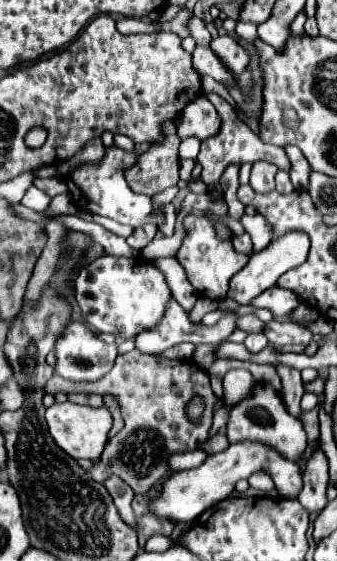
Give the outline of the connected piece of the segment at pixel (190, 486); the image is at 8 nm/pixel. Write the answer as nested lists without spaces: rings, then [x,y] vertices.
[[[244,440],[230,444],[218,454],[210,454],[206,462],[198,468],[172,472],[170,478],[164,482],[162,492],[158,492],[158,498],[152,502],[152,512],[174,522],[194,522],[196,518],[200,518],[202,512],[228,498],[238,480],[246,480],[254,472],[268,472],[268,476],[274,480],[276,490],[284,498],[296,498],[302,488],[300,470],[292,460],[280,456],[280,452],[276,452],[272,446]]]

